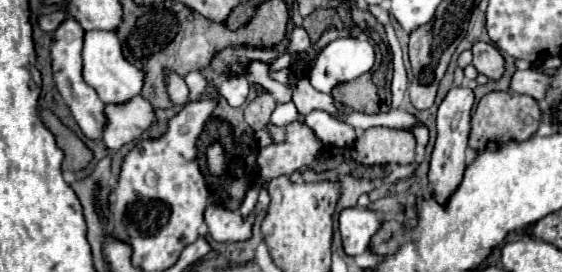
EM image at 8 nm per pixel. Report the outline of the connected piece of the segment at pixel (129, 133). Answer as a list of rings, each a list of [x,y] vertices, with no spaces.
[[[134,97],[126,105],[106,105],[106,115],[108,125],[104,133],[104,145],[112,153],[138,139],[156,121],[156,113],[144,97]]]

